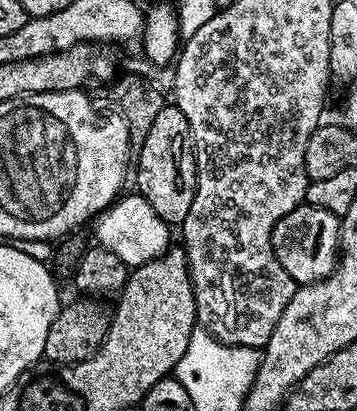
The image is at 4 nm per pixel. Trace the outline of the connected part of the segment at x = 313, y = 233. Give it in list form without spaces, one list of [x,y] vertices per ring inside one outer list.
[[[303,202],[276,222],[272,230],[272,250],[280,266],[284,266],[294,279],[295,285],[326,280],[334,272],[340,255],[340,218],[328,210]]]

